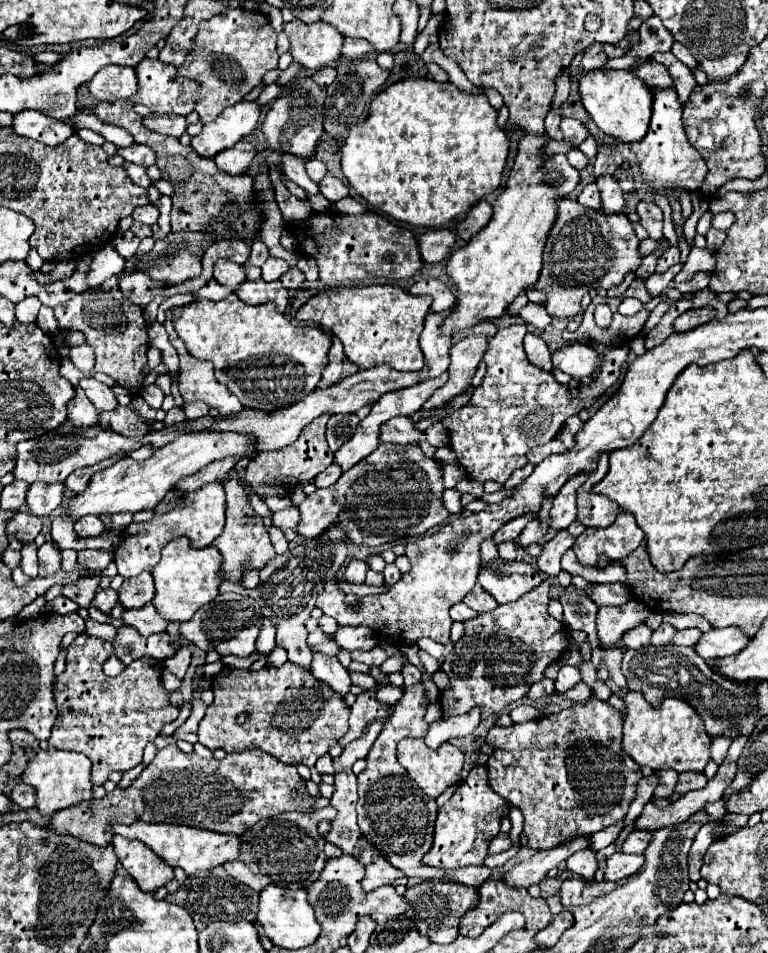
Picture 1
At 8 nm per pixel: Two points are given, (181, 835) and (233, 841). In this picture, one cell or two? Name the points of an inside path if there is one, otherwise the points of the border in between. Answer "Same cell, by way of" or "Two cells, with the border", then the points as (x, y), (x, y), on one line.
Same cell, by way of (232, 839)

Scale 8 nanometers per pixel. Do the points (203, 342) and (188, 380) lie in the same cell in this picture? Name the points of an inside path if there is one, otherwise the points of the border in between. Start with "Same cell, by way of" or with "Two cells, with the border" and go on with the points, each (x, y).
Two cells, with the border (169, 315), (175, 331), (186, 345), (188, 352), (198, 360), (207, 360), (209, 363), (212, 363), (218, 382), (227, 386), (228, 390), (239, 401)

